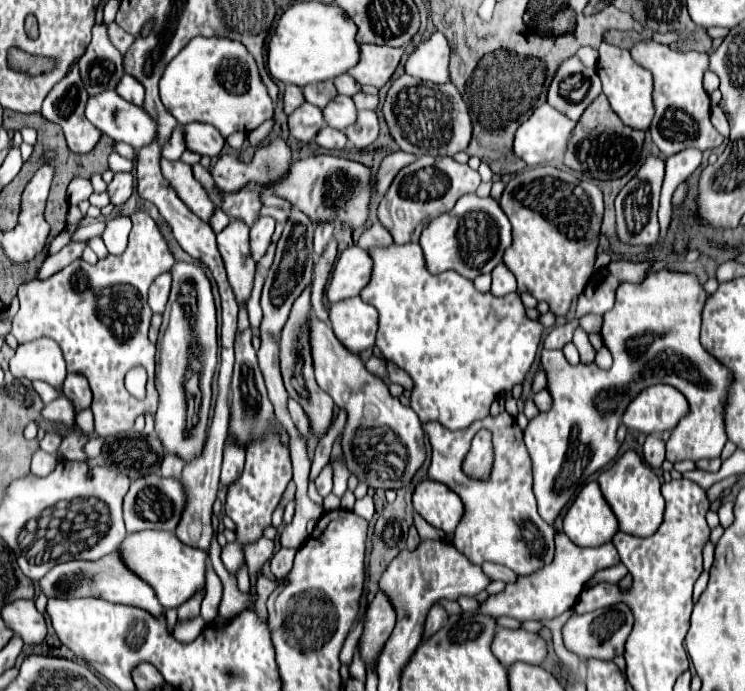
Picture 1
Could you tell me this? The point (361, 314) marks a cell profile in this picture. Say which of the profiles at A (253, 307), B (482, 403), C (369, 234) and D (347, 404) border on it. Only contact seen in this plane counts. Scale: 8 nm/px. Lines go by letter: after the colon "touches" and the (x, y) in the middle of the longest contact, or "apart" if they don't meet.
A: apart
B: touches (377, 315)
C: apart
D: touches (340, 341)

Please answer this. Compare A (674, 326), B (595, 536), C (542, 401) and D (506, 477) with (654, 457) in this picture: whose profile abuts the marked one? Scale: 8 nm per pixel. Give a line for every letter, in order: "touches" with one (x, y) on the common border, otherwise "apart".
A: touches (665, 450)
B: apart
C: apart
D: apart

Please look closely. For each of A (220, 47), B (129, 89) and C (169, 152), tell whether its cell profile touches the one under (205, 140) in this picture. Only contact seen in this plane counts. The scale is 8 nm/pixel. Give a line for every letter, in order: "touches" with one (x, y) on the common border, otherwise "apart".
A: touches (208, 124)
B: apart
C: touches (183, 138)

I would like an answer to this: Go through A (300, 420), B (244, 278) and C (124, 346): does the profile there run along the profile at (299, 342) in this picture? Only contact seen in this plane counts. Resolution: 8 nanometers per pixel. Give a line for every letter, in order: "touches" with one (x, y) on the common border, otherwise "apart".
A: touches (304, 412)
B: apart
C: apart

